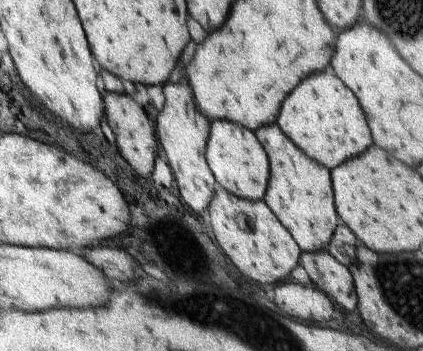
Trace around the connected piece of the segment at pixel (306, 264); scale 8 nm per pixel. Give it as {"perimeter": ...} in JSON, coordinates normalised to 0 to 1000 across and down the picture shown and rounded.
{"perimeter":[[[773,709],[714,718],[704,752],[721,764],[740,809],[792,855],[792,866],[801,866],[811,883],[830,889],[846,877],[846,838],[830,772],[787,735]]]}

